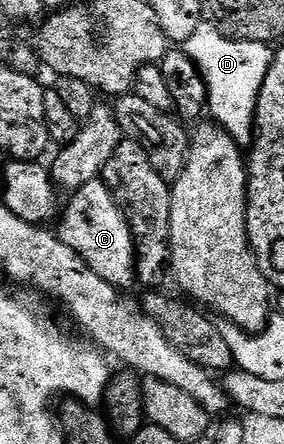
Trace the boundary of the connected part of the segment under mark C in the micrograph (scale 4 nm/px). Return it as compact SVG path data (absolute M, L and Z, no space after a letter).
M98 178L87 182L79 191L68 197L69 205L64 205L60 213L61 225L55 228L62 242L71 246L79 258L86 260L111 286L129 290L137 284L137 250L133 247L133 235L129 229L123 210L113 197L113 191L105 185L104 179Z

